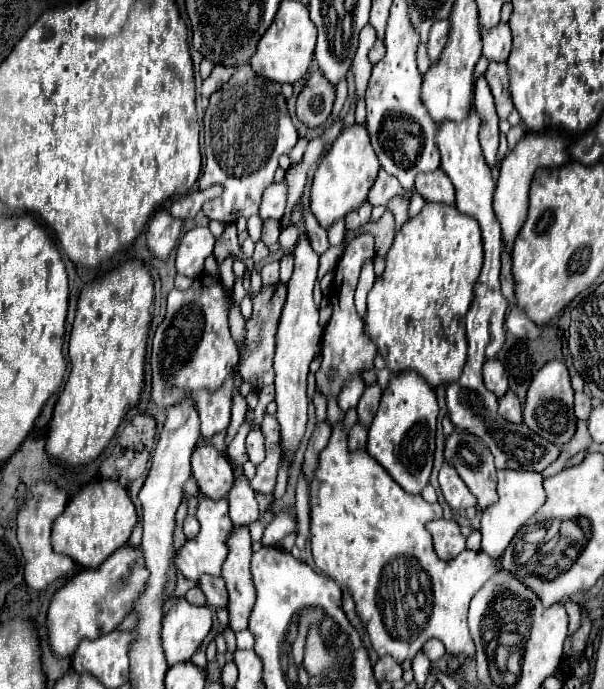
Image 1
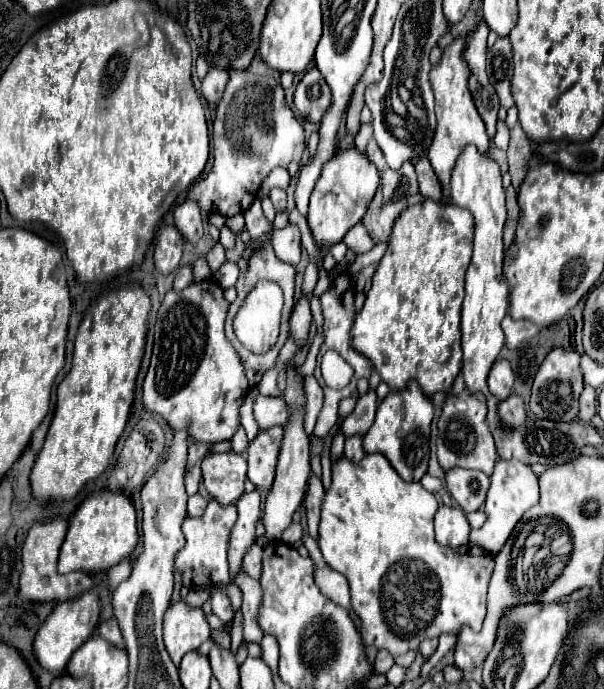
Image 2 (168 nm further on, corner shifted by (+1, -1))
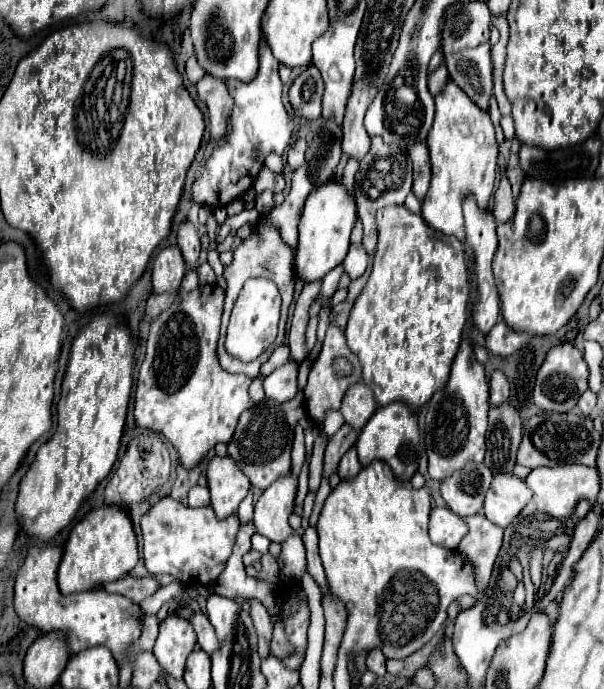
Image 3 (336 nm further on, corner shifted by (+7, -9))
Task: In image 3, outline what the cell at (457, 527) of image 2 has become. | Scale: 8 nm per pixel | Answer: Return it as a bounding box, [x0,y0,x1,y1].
[430,508,468,550]

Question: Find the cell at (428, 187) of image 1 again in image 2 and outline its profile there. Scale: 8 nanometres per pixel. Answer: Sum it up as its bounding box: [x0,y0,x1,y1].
[416,156,442,200]

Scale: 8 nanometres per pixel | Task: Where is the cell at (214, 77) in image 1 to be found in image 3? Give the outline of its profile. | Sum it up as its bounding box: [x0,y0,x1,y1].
[198,74,234,140]

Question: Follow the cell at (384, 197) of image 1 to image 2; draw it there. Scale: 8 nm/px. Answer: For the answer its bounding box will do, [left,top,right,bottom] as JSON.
[362,140,418,244]

